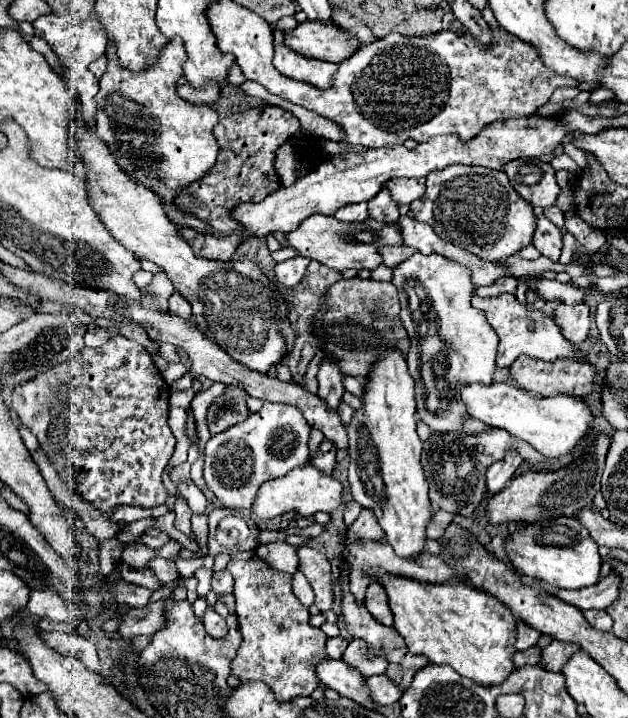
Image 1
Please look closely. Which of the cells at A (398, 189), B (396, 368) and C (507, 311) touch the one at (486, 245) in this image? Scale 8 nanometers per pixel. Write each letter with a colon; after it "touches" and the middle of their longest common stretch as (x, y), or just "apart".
A: touches (422, 194)
B: apart
C: apart

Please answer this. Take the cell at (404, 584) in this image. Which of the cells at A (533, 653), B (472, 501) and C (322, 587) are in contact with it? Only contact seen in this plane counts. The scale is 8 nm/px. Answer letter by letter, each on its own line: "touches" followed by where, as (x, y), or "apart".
A: touches (513, 661)
B: apart
C: apart

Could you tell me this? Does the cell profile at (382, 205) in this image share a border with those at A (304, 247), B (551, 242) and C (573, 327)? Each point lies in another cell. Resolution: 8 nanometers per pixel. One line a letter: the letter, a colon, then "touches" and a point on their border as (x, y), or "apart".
A: touches (382, 222)
B: apart
C: apart

